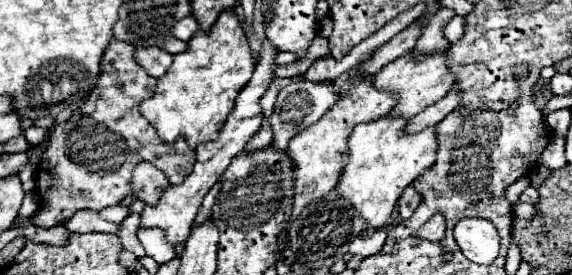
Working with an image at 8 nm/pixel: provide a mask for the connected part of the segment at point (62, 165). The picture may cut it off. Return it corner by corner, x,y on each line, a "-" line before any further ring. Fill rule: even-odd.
112,40
104,52
101,73
98,86
82,102
82,106
76,110
76,114
70,120
66,120
64,124
52,128
50,146
42,154
42,160
38,166
38,180
36,180
40,208
34,214
34,224
40,228
62,226
78,210
102,210
108,206
118,206
132,192
132,170
140,162
152,162
156,168
160,168
168,176
170,184
182,184
186,174
190,174
190,170
196,162
194,150
190,150
190,146
186,146
182,136
174,144
162,142
158,138
154,126
150,126
150,122
146,122
144,116
140,114
140,102
154,94
156,78
150,78
134,62
134,46
130,46
128,42

